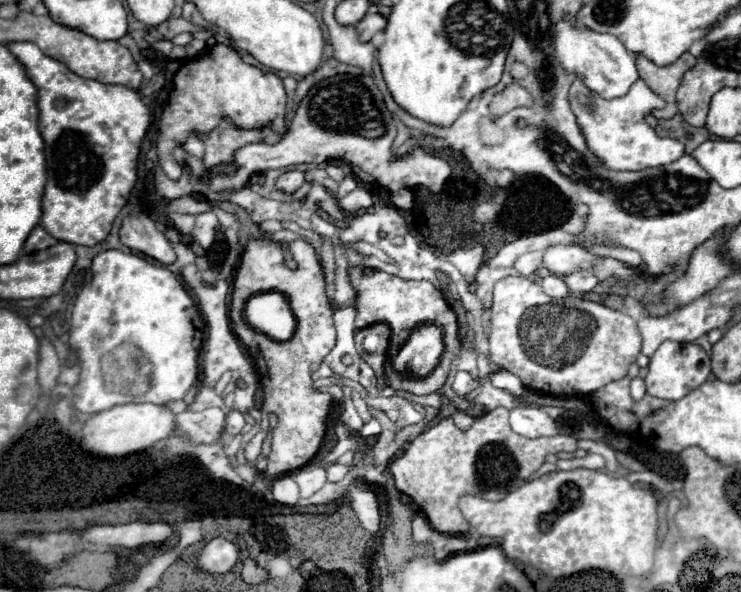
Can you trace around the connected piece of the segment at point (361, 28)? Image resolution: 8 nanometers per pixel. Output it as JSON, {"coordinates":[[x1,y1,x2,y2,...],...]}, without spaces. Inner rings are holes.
{"coordinates":[[366,14,356,24,356,30,358,30,358,36,362,42,368,42,378,30,384,30,384,28,386,28,386,18,380,14]]}

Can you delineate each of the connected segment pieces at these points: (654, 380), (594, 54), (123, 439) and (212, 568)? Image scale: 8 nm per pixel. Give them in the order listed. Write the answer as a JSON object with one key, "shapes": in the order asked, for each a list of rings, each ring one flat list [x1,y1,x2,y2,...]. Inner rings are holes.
{"shapes":[[[664,342,656,354,650,358,648,366,648,376,646,376,646,392,656,398,664,400,680,400,704,380,710,378,710,356,696,344,678,344,678,342]],[[566,18,558,20,554,34,554,60,570,74,576,74,584,80,584,86,606,100,624,96,630,86,638,80,638,72,634,66,634,54,628,52,622,42,612,34,592,32,590,28,570,24]],[[122,404,114,406,110,410,98,412,90,416,82,424,82,440,80,446,100,458,120,458,132,452,140,452,156,444,158,440,168,438,168,434,174,428,174,416,168,410,168,406,156,406,156,404]],[[226,538,210,540,198,554,198,568,210,574,230,572,238,560,238,546]]]}

